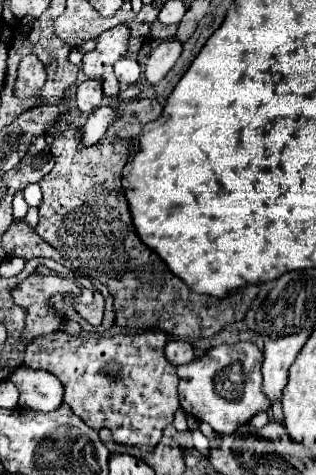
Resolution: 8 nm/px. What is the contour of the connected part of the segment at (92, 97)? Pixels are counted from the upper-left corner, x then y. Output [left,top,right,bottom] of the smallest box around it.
[77,79,103,113]

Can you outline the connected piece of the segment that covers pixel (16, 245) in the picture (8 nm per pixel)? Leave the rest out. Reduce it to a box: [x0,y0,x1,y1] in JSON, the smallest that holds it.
[3,219,61,261]

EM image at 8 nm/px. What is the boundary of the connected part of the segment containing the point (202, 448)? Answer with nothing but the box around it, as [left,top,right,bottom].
[190,428,211,456]

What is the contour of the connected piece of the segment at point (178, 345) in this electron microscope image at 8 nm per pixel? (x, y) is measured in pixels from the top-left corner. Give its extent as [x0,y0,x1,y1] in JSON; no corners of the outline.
[165,341,193,365]

